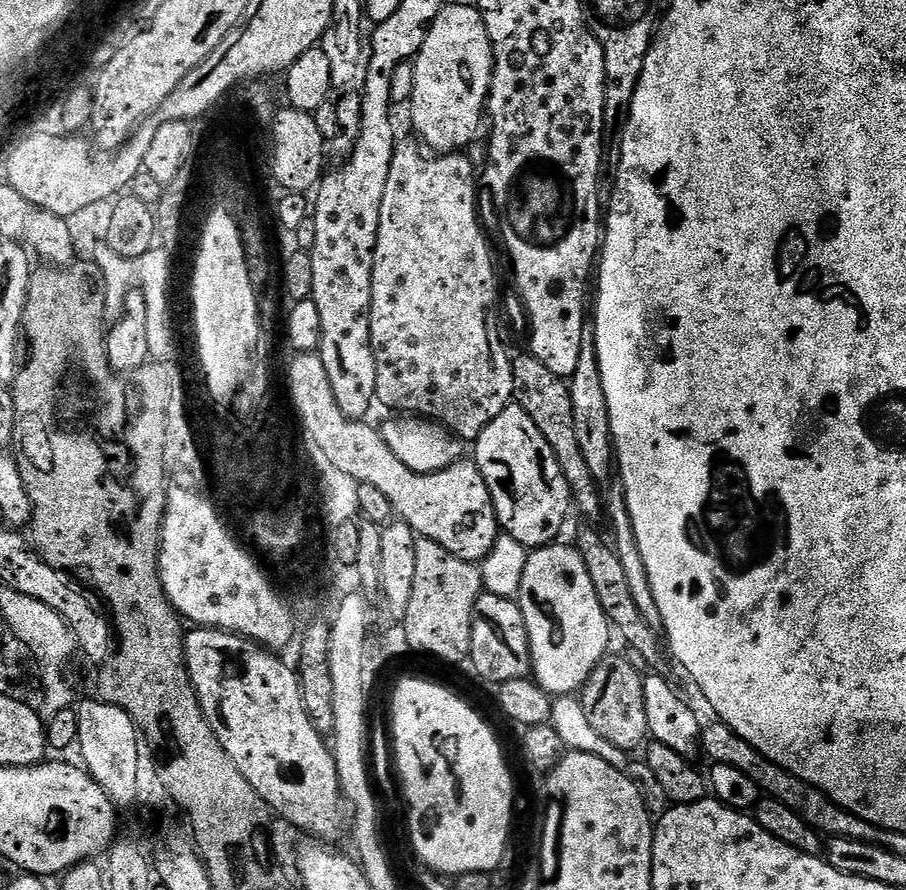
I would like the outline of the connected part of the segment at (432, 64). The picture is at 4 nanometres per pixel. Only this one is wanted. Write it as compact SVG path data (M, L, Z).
M449 3L428 27L428 37L422 42L422 50L414 61L414 90L410 109L412 108L412 128L417 132L415 135L436 154L456 154L464 150L481 131L480 119L483 121L486 116L488 87L491 85L492 43L486 34L486 22L479 7Z

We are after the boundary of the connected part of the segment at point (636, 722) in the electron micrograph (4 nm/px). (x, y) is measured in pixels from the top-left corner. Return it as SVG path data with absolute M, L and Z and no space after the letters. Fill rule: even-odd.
M609 654L600 660L582 689L582 703L586 718L590 718L590 726L598 730L601 738L618 746L618 750L635 753L635 748L649 739L644 676L630 661L615 654Z

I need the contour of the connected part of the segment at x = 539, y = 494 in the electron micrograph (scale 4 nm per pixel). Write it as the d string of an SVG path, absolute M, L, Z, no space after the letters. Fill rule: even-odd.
M515 402L508 405L482 430L482 434L474 441L476 456L474 462L486 478L486 486L492 495L494 510L496 511L496 521L499 522L501 529L510 538L514 538L523 548L535 550L546 548L557 539L556 536L564 528L564 523L568 520L568 508L573 507L571 488L563 477L562 470L559 469L558 460L554 456L553 450L546 438L539 432L534 421L522 406Z

